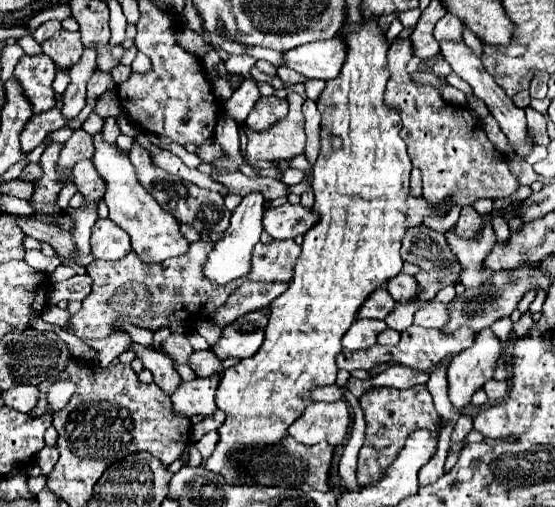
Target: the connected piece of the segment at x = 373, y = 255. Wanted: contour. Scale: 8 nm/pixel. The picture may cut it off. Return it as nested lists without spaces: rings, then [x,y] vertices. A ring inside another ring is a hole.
[[[377,16],[363,18],[357,24],[345,22],[345,30],[341,30],[339,36],[347,46],[345,64],[337,78],[327,80],[327,86],[317,100],[317,110],[321,112],[321,152],[313,166],[313,208],[319,212],[319,222],[305,234],[301,256],[293,264],[293,280],[289,288],[271,304],[265,342],[253,358],[245,358],[237,366],[227,368],[217,390],[217,406],[227,414],[227,420],[219,428],[219,444],[213,456],[201,465],[223,474],[229,482],[245,478],[241,468],[229,460],[229,448],[261,448],[283,440],[287,428],[301,416],[305,406],[311,404],[307,398],[309,392],[317,386],[329,386],[335,382],[335,356],[341,352],[341,338],[355,322],[359,306],[373,290],[385,286],[389,278],[401,272],[403,260],[399,260],[399,246],[407,226],[421,224],[425,216],[437,216],[437,210],[431,212],[429,202],[409,196],[407,166],[411,166],[411,162],[405,142],[399,136],[401,120],[383,100],[389,80],[389,40],[379,28]],[[329,136],[341,138],[343,146],[333,150],[327,142]]]

